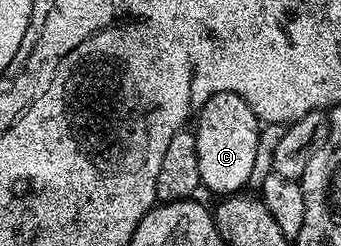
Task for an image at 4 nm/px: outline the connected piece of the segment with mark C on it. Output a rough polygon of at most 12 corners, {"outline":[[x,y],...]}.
{"outline":[[237,93],[209,97],[193,127],[200,184],[251,182],[261,120]]}

